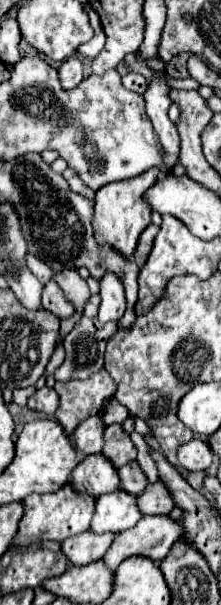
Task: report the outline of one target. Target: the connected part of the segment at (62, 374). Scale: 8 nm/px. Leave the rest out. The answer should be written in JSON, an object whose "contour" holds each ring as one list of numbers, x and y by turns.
{"contour":[[92,296,88,304,84,306,84,316,80,324,64,338,64,348,66,348,66,360,64,364,56,370,54,378,58,382,68,382,68,380,84,380,90,378,94,372,100,372,104,366,104,350,106,342,116,334,116,322,102,324,98,320,98,306,100,306,100,296]]}

